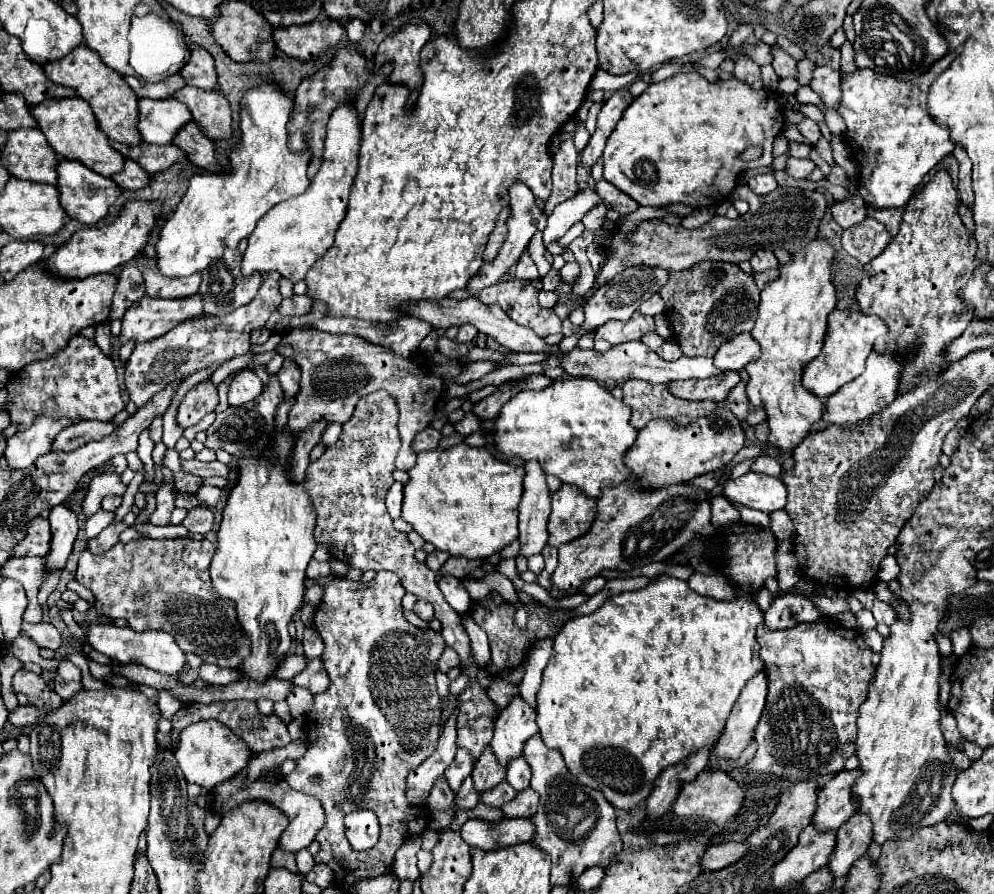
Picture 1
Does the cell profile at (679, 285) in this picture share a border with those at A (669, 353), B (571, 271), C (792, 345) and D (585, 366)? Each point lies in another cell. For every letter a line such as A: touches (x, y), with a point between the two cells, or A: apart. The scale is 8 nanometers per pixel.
A: touches (679, 347)
B: apart
C: touches (756, 312)
D: touches (697, 355)

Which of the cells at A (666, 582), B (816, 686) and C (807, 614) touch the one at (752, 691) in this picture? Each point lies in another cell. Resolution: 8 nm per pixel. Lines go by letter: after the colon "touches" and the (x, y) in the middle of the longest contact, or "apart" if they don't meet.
A: touches (734, 703)
B: touches (765, 701)
C: apart

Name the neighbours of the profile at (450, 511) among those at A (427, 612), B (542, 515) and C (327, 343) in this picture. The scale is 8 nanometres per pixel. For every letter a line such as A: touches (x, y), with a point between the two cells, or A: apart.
A: apart
B: touches (519, 502)
C: touches (415, 462)

